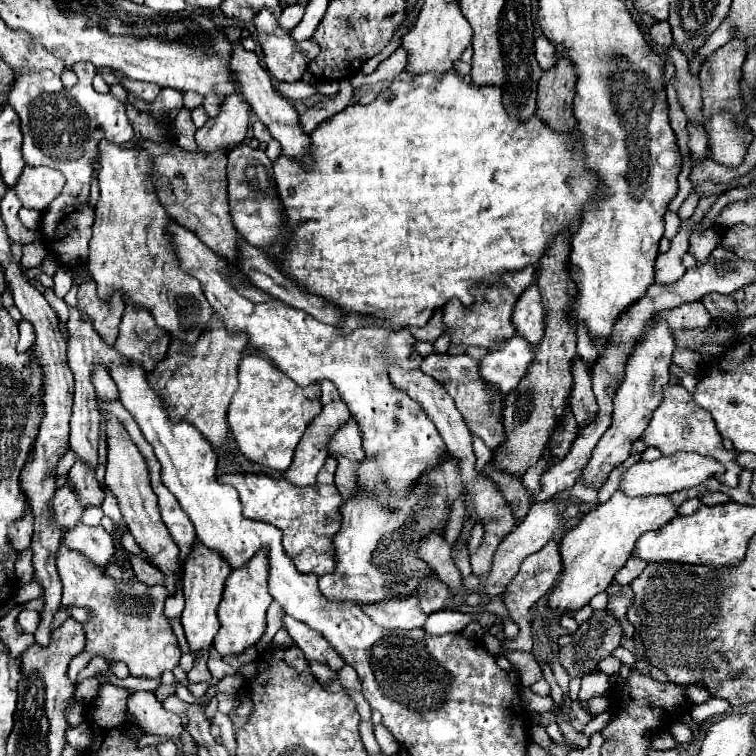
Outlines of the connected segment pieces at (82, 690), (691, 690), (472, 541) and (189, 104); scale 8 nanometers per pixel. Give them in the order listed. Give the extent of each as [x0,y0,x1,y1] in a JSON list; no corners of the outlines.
[[77,678,99,702],[685,684,709,704],[467,522,484,554],[183,92,204,111]]

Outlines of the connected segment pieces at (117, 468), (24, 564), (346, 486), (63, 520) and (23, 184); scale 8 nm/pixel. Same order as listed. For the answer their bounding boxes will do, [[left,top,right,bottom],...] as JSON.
[[101,410,181,596],[15,548,33,584],[333,454,359,498],[51,486,83,530],[13,166,65,212]]

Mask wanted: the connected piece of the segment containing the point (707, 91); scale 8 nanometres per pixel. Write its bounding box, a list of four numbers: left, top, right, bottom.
[699,40,745,114]

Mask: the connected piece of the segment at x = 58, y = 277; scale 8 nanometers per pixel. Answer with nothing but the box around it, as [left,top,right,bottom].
[53,269,73,299]

